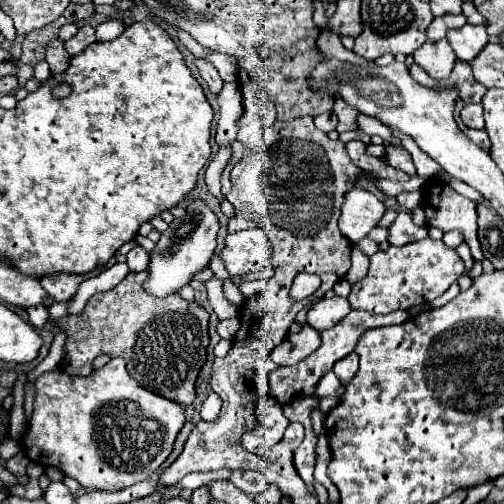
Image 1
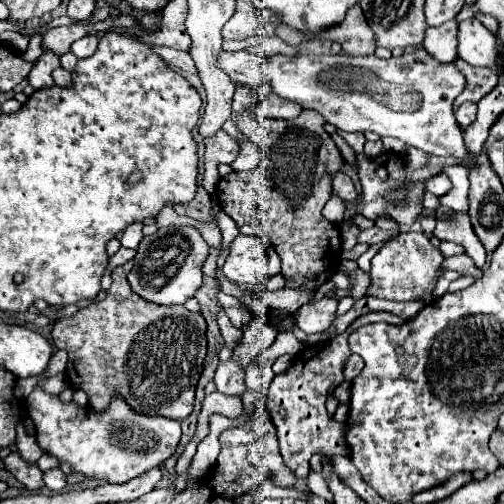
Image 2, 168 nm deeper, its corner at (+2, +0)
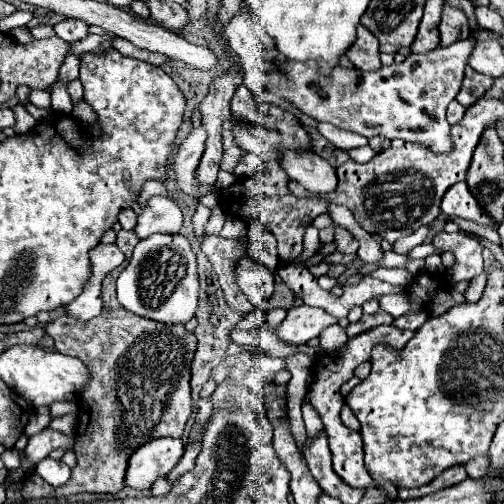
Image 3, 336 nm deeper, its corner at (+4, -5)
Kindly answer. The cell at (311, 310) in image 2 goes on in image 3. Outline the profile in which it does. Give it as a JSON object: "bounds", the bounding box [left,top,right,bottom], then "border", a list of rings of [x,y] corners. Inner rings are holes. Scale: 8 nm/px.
{"bounds":[278,304,338,346],"border":[[[302,304],[298,308],[288,310],[288,316],[278,330],[278,338],[288,344],[300,346],[300,344],[306,344],[308,340],[320,336],[320,332],[324,328],[328,328],[336,322],[338,320],[334,316],[330,316],[326,310]]]}

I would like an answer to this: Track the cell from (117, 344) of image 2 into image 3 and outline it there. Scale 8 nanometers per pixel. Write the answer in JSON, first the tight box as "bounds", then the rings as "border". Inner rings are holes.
{"bounds":[22,232,198,500],"border":[[[118,232],[116,246],[124,252],[126,260],[104,278],[104,308],[98,318],[84,322],[62,314],[46,326],[46,332],[54,338],[54,348],[80,358],[86,368],[90,368],[90,378],[78,396],[78,466],[60,488],[48,486],[36,472],[28,472],[22,484],[22,496],[26,500],[62,498],[78,492],[120,492],[130,454],[152,438],[180,438],[192,414],[190,366],[198,344],[196,334],[188,332],[184,324],[156,324],[154,320],[132,316],[132,312],[124,312],[116,300],[116,278],[130,262],[136,244],[138,236],[134,232]]]}

